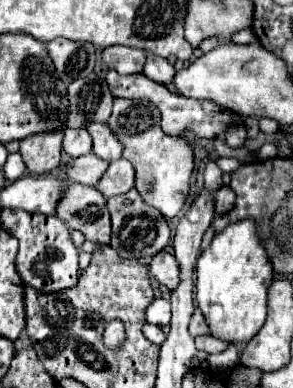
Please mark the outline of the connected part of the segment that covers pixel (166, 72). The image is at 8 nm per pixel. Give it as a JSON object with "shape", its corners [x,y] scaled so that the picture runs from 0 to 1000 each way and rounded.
{"shape":[[[498,134],[498,165],[491,165],[491,191],[505,201],[519,201],[526,211],[546,211],[546,216],[580,216],[587,211],[587,196],[594,196],[594,170],[573,165],[573,155],[532,144],[532,139],[512,139]]]}

